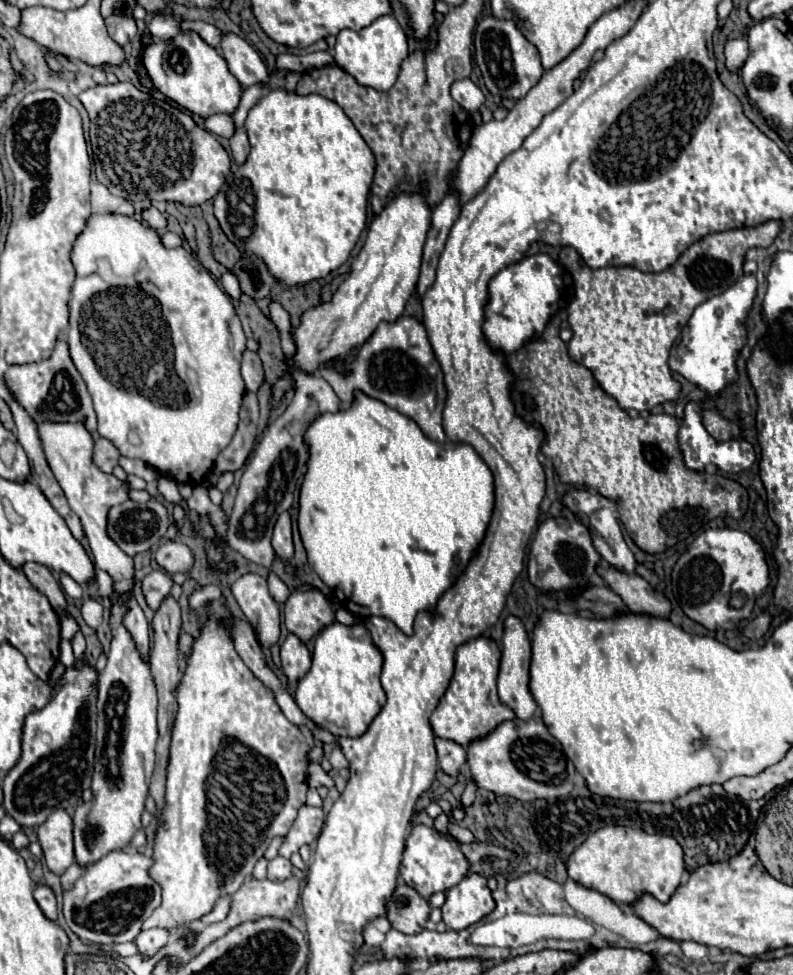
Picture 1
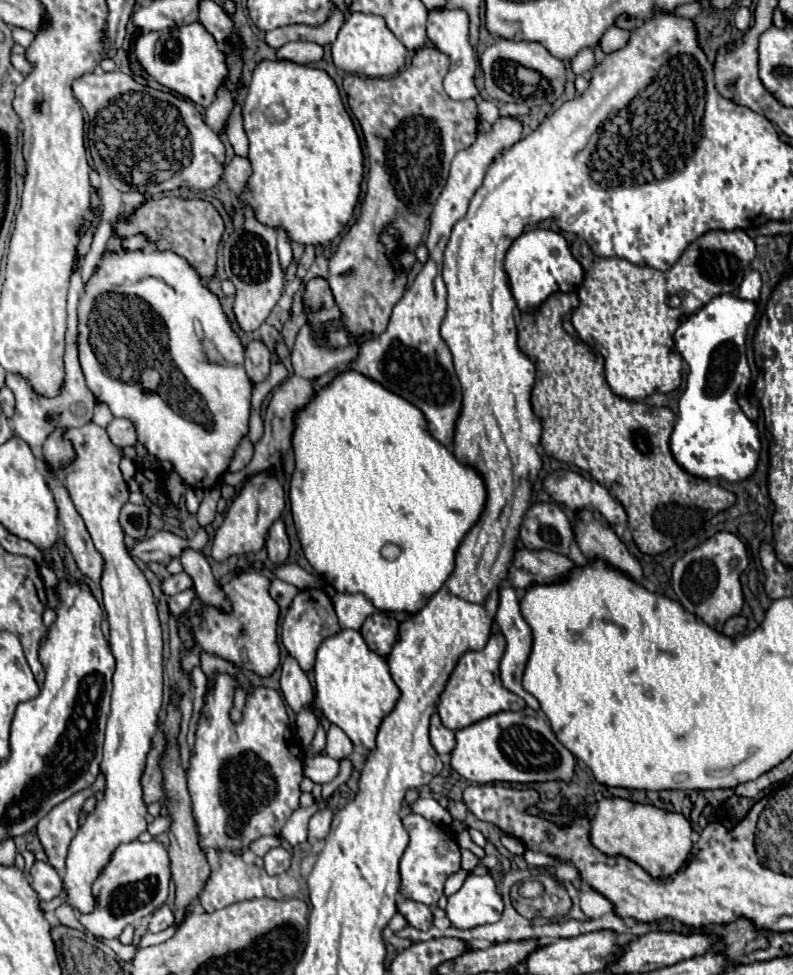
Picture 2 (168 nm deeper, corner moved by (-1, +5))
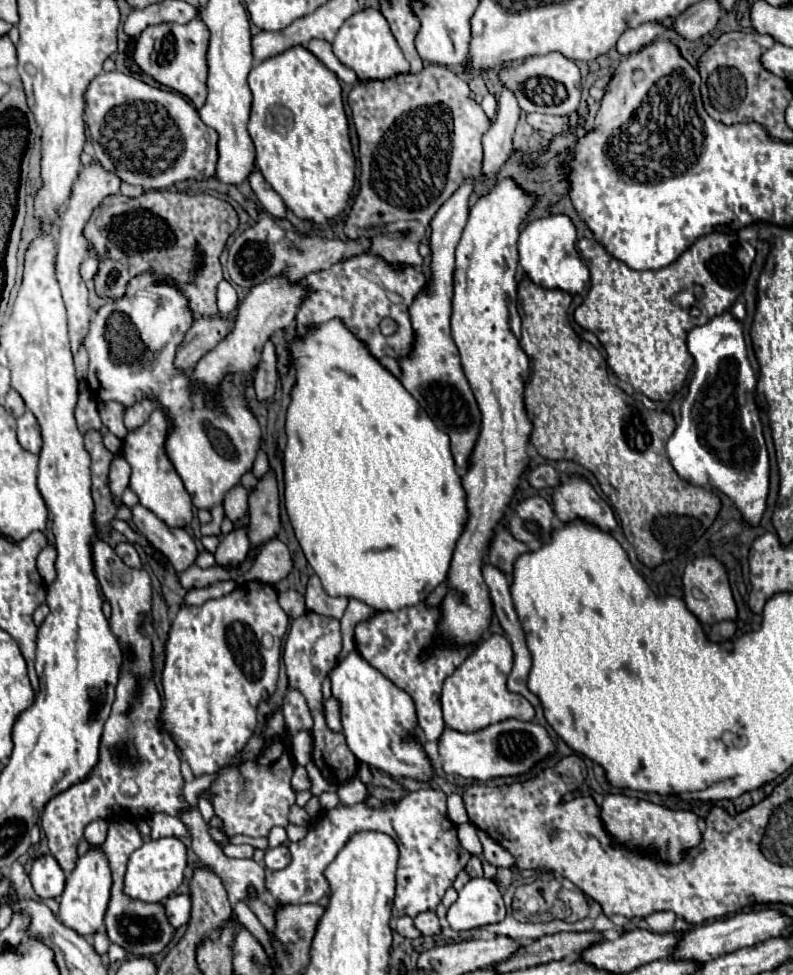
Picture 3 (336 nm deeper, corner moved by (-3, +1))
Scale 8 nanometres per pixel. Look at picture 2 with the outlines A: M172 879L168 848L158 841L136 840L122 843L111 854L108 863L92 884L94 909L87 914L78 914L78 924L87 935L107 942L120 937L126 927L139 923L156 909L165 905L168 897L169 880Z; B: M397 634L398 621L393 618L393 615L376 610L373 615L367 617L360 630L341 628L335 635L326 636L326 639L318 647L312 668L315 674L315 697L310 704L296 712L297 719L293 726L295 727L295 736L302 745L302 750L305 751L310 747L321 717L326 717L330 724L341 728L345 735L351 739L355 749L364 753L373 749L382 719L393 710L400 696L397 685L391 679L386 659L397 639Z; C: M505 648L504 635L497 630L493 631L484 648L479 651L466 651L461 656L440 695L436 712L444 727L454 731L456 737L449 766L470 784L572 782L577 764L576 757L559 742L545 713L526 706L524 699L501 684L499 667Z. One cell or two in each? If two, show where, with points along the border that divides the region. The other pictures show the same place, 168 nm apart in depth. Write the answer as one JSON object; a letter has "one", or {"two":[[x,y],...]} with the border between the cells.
{"A":"one","B":{"two":[[360,630],[360,635],[364,641],[378,654],[385,656]]},"C":{"two":[[525,705],[520,710],[503,710],[490,714],[454,731]]}}

